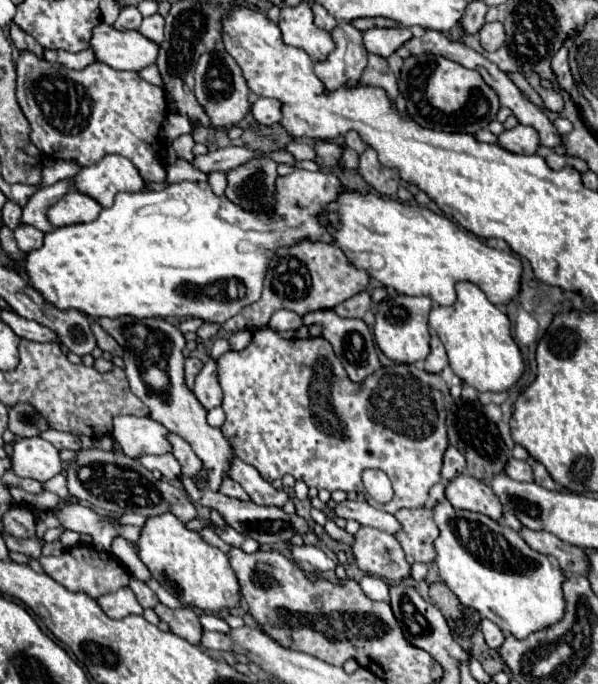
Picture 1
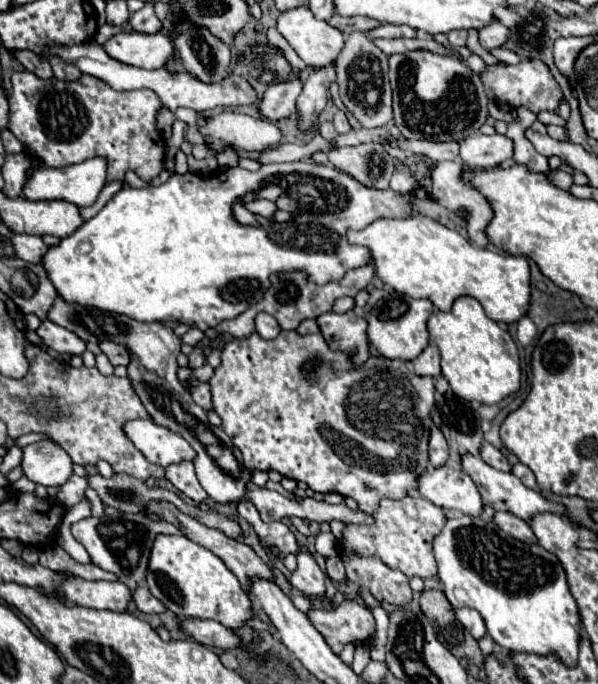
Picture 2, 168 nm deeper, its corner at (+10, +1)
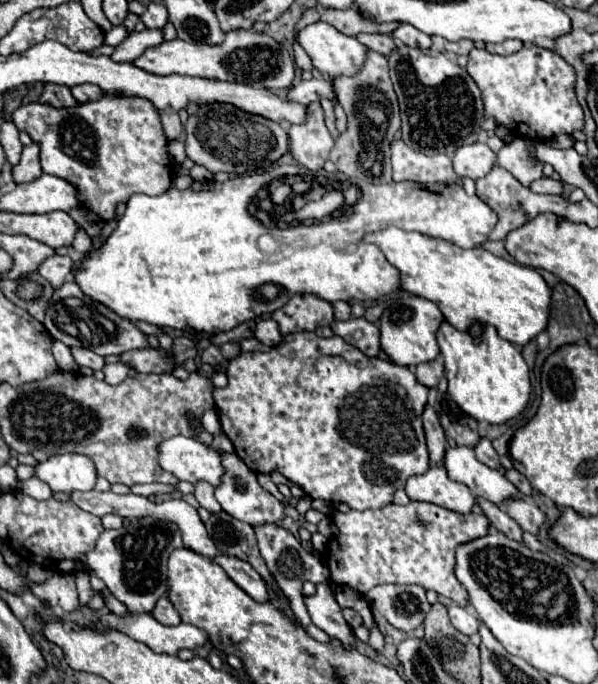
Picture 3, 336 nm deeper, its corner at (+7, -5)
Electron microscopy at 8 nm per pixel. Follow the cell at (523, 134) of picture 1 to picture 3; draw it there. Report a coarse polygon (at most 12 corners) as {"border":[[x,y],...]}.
{"border":[[485,143],[463,145],[453,155],[457,177],[479,179],[497,163]]}

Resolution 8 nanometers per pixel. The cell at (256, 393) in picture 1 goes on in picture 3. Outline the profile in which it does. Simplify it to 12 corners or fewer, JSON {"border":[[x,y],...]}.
{"border":[[341,337],[213,389],[255,473],[379,509],[429,469],[429,389]]}

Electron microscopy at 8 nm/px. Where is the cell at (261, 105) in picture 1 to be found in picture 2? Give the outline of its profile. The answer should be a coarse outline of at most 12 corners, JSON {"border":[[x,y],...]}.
{"border":[[300,77],[268,87],[260,111],[270,121],[294,113]]}

